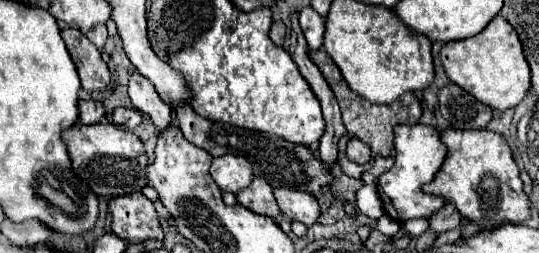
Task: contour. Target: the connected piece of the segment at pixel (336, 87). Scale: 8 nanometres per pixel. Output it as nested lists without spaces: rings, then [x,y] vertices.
[[[310,50],[308,54],[310,54],[310,60],[312,60],[312,62],[320,68],[320,72],[324,74],[324,78],[326,78],[326,82],[330,84],[330,88],[332,88],[332,92],[334,92],[338,104],[340,104],[340,110],[342,110],[342,120],[344,120],[344,126],[346,126],[346,134],[344,134],[344,138],[340,138],[340,144],[338,144],[338,148],[340,148],[338,164],[340,164],[340,168],[342,168],[342,172],[344,172],[346,176],[350,176],[350,178],[360,178],[362,172],[372,166],[372,160],[370,160],[366,166],[348,160],[348,156],[346,156],[346,144],[348,144],[348,140],[350,140],[350,138],[362,140],[362,142],[370,148],[372,158],[376,158],[376,156],[390,156],[390,154],[392,154],[392,148],[394,148],[394,126],[396,126],[396,124],[418,124],[418,120],[420,120],[420,116],[422,116],[422,106],[420,106],[418,98],[416,98],[412,92],[402,94],[394,104],[388,104],[388,106],[372,104],[372,102],[360,98],[356,92],[350,90],[350,86],[346,84],[346,80],[344,80],[342,74],[340,74],[340,68],[332,62],[332,58],[330,58],[324,50]]]

